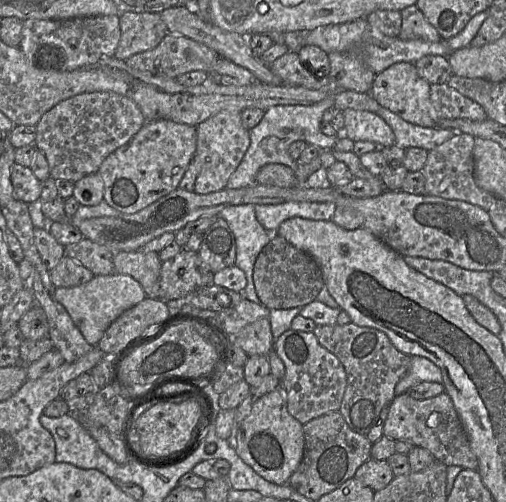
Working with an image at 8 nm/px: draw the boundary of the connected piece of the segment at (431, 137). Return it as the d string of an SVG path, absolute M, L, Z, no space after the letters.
M379 108L376 112L391 127L395 135L395 145L400 148L417 147L428 152L455 134L463 133L451 129L429 128L409 123L385 108Z

